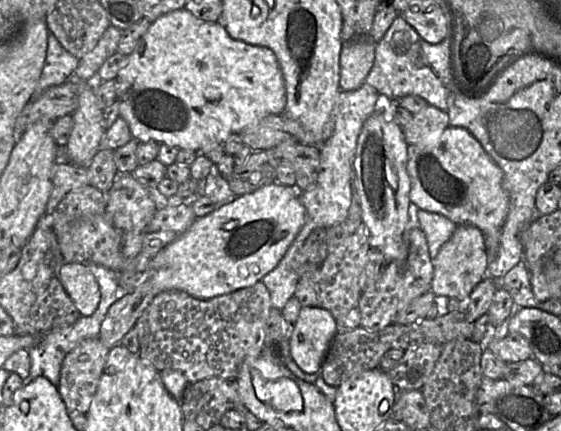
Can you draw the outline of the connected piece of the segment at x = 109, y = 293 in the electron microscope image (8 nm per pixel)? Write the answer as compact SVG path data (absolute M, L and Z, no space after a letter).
M96 263L85 264L96 278L101 294L98 308L93 313L94 318L103 320L110 306L121 297L119 275L117 272Z

